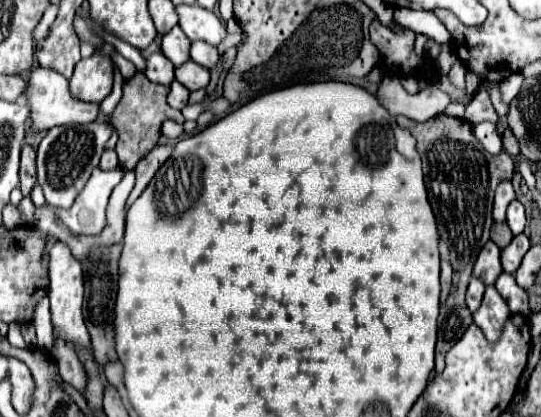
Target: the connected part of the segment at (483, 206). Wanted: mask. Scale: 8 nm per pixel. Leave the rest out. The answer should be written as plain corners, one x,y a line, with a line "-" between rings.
438,114
426,122
414,122
404,116
398,116
396,122
408,128
418,142
424,182
428,188
430,204
436,214
438,232
440,232
440,238
448,244
450,256
452,256
454,286
446,304
440,306
440,316
438,316
436,372
442,372
446,352
464,336
464,332
472,324
472,314
464,302
466,286
472,276
472,266
476,262
480,248
490,240
492,202
494,202
496,184
504,180
512,180
514,162
512,162
512,156
506,152
500,152
498,156
488,154
482,148
482,144
474,138
472,126
466,120

